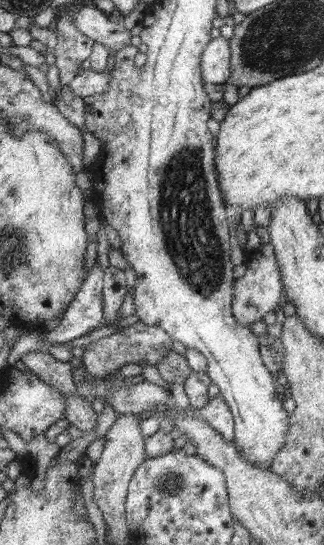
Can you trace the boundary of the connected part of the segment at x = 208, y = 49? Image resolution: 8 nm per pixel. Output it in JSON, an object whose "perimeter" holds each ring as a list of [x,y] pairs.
{"perimeter":[[[219,36],[205,47],[201,63],[202,77],[206,83],[225,84],[230,78],[231,42]]]}

